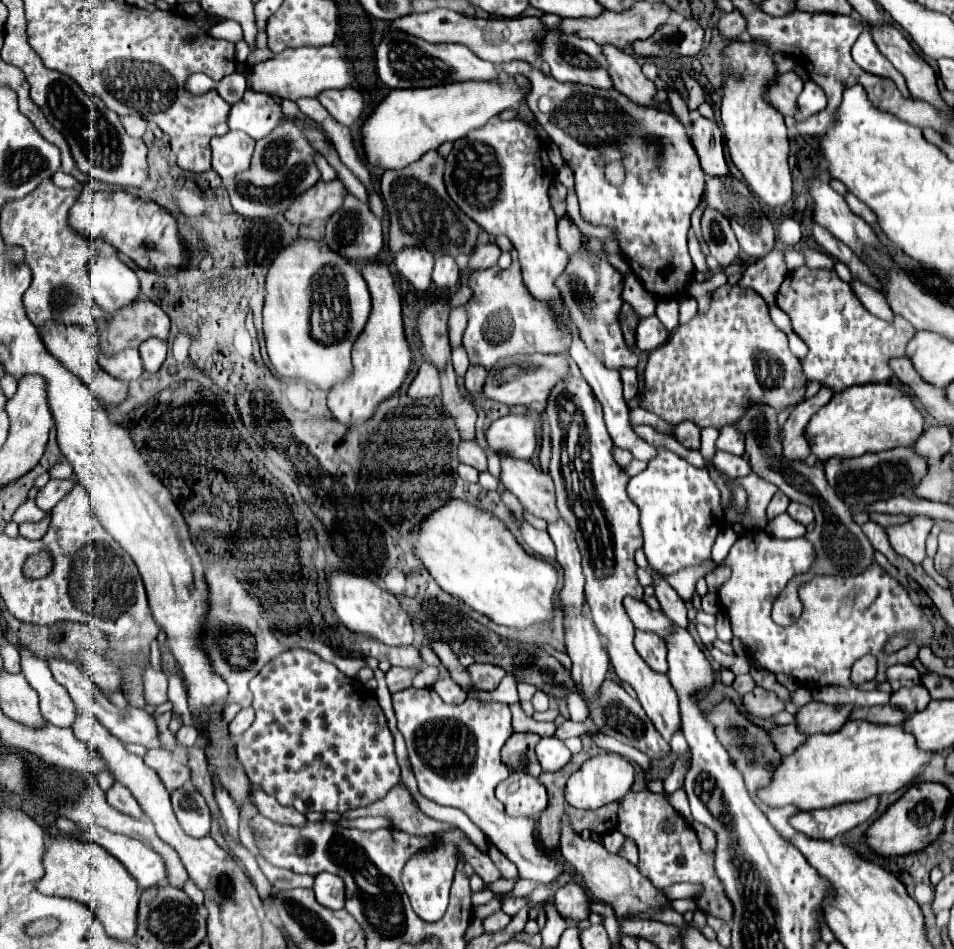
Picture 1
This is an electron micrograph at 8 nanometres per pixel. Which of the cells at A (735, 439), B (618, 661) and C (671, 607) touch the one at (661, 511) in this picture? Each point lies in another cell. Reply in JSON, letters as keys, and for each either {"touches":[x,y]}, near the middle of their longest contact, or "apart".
{"A":"apart","B":{"touches":[638,509]},"C":{"touches":[657,571]}}

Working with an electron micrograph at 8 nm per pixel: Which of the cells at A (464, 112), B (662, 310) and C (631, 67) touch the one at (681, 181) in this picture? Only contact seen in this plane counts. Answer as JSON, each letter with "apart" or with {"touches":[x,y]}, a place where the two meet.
{"A":{"touches":[521,74]},"B":{"touches":[668,298]},"C":{"touches":[631,99]}}

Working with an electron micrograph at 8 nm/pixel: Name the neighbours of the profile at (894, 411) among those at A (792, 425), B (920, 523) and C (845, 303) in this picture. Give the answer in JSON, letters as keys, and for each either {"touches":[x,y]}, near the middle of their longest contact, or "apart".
{"A":{"touches":[809,422]},"B":"apart","C":{"touches":[862,384]}}

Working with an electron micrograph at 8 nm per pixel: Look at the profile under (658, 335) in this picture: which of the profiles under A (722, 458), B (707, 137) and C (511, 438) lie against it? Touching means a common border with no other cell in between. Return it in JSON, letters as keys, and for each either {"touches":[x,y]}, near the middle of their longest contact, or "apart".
{"A":"apart","B":"apart","C":"apart"}

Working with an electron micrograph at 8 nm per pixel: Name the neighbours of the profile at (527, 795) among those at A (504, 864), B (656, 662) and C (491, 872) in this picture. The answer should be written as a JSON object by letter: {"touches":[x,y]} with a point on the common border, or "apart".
{"A":"apart","B":"apart","C":"apart"}

